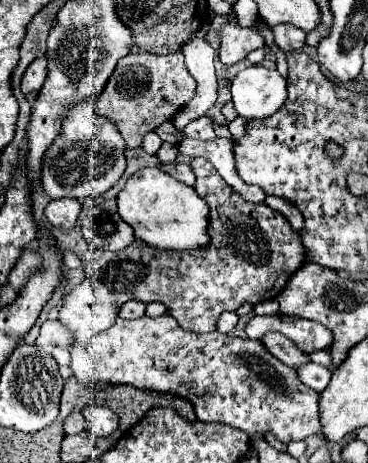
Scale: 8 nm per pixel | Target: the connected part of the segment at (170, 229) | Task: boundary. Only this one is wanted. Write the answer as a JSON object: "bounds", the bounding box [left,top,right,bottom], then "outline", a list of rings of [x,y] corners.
{"bounds":[117,167,209,251],"outline":[[[149,167],[133,173],[117,195],[117,205],[121,219],[133,227],[135,237],[151,247],[185,251],[209,245],[207,203],[195,193],[193,187],[179,183],[159,167]]]}

